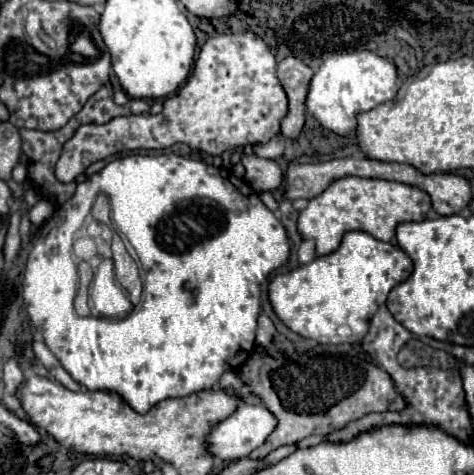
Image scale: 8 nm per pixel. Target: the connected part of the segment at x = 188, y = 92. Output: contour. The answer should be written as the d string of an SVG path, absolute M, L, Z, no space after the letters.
M253 32L241 34L219 34L207 38L201 46L199 56L195 60L195 68L189 80L169 98L163 102L163 112L157 116L121 116L103 126L87 124L75 132L75 136L63 146L63 154L57 162L55 174L61 182L73 182L79 174L87 170L93 162L113 156L115 152L125 150L163 150L177 142L187 144L191 150L207 152L211 156L219 156L225 150L233 150L235 146L247 144L265 144L273 136L279 134L281 118L287 114L287 96L275 76L275 56L263 42L263 38L255 36Z

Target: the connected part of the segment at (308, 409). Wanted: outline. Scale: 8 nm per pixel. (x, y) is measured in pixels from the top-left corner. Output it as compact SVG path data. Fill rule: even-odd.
M315 346L297 362L283 356L271 358L257 350L243 364L243 370L251 372L251 376L247 376L251 392L261 398L275 418L279 418L277 428L267 440L271 450L295 444L307 436L327 436L331 430L341 430L369 412L393 412L405 408L403 396L395 390L393 380L385 370L359 360L353 354L341 352L343 348L337 352L331 350L335 350L335 346Z

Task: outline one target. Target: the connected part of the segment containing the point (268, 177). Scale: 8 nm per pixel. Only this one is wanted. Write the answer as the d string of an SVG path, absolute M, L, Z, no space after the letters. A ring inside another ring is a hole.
M243 154L241 164L245 166L245 180L255 192L263 192L263 190L275 192L283 182L281 168L275 160L265 160L255 154L249 156Z

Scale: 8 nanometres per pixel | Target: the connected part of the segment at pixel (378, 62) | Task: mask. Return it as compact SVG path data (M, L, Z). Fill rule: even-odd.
M369 50L331 54L309 82L305 106L321 126L333 130L335 134L353 134L351 128L355 128L355 116L375 108L377 104L383 104L383 100L391 100L391 96L395 96L395 88L397 70L393 62Z

